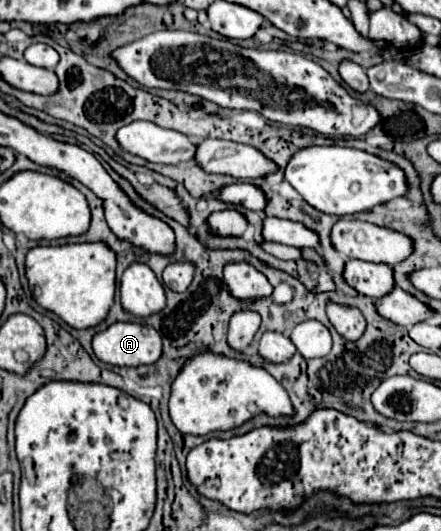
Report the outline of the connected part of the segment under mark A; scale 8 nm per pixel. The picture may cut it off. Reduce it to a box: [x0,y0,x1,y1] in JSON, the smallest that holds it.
[92,323,162,367]

